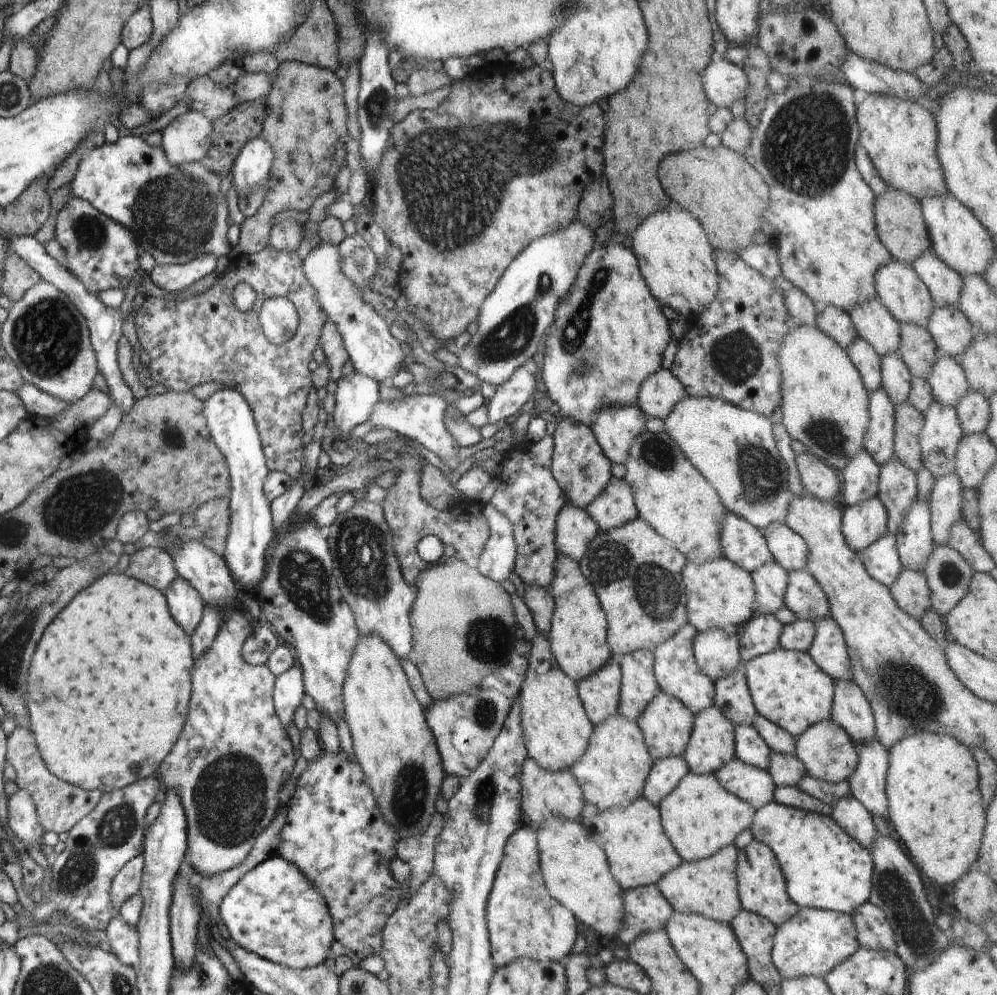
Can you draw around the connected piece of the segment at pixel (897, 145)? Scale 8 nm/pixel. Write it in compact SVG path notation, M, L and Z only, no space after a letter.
M867 93L866 98L855 105L855 113L860 145L889 188L910 194L916 200L949 193L944 170L938 160L938 128L928 106L922 107L918 102L890 94Z

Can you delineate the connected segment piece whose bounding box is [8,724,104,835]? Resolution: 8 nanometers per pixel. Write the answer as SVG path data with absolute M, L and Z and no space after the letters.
M20 724L8 736L8 762L14 766L16 771L17 788L30 792L35 804L38 822L45 832L52 831L58 835L61 832L68 832L75 825L78 825L87 814L92 813L92 810L95 810L99 801L102 800L104 792L101 790L86 790L56 778L39 752L35 735L29 728L24 728Z

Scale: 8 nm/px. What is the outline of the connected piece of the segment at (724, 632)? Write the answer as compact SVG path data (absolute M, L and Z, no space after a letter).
M728 625L698 632L694 636L693 655L696 664L712 682L732 674L743 665L739 635L740 627Z

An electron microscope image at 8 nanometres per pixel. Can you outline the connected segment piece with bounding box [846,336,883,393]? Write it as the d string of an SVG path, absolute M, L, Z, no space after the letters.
M859 336L847 348L852 364L858 369L866 390L871 393L882 387L881 356Z

